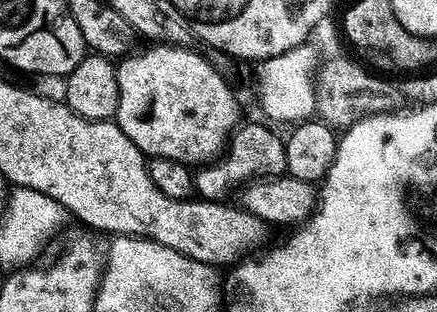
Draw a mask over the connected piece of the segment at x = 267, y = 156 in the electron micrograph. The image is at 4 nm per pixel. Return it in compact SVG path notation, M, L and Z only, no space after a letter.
M244 124L235 127L225 155L194 172L194 190L201 199L221 201L228 197L226 195L234 187L237 189L255 178L273 178L286 172L286 145L283 137L278 137L272 129L262 124Z

